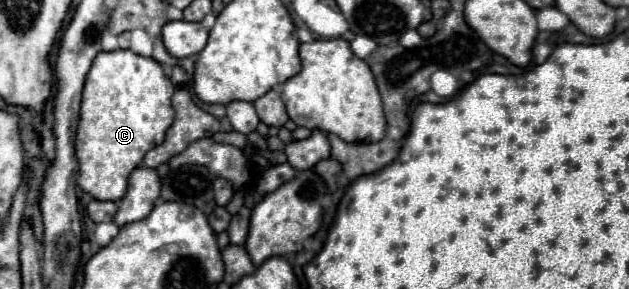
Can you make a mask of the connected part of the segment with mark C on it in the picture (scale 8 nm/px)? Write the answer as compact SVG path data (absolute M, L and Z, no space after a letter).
M132 50L100 52L86 76L82 92L80 122L76 130L76 184L96 200L118 202L128 184L128 176L140 166L144 154L164 142L164 134L174 120L170 104L174 86L154 58L144 58Z

